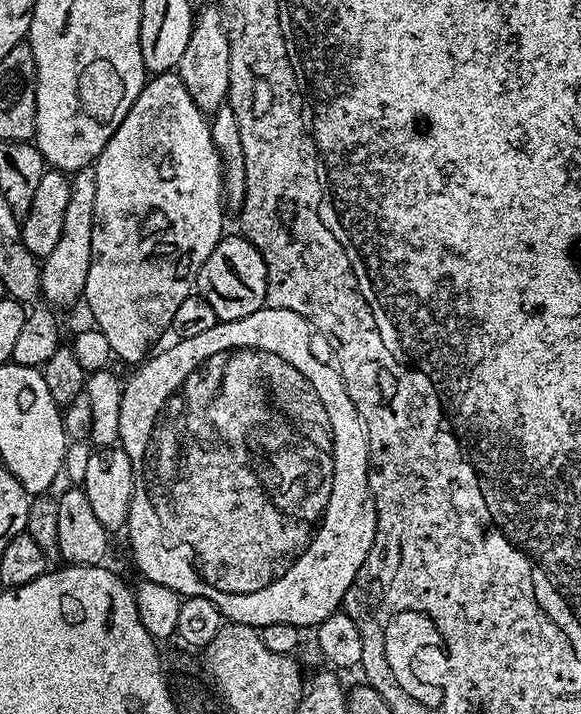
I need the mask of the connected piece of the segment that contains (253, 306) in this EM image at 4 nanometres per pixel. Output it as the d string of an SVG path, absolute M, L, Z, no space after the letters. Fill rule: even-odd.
M228 234L221 239L220 245L212 251L210 258L206 258L202 270L196 275L195 287L198 289L198 294L206 298L206 302L210 302L217 321L220 322L246 318L254 314L260 308L265 307L264 299L268 293L268 271L262 254L250 241L245 240L243 235L235 235Z

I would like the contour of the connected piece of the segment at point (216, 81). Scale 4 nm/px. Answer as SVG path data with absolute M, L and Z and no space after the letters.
M219 7L204 8L195 13L192 22L190 42L182 53L178 74L194 100L194 106L205 114L213 114L228 98L230 86L230 42L228 30L224 27L224 14Z

